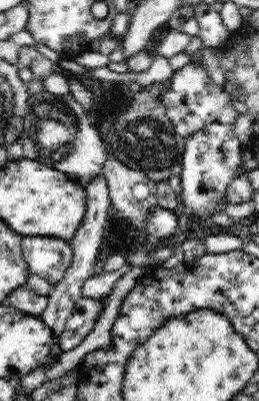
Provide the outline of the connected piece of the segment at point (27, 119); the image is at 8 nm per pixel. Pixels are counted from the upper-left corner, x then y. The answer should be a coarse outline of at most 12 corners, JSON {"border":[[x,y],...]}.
{"border":[[72,93],[30,96],[23,157],[86,193],[108,150]]}

